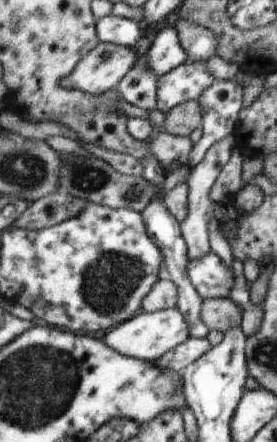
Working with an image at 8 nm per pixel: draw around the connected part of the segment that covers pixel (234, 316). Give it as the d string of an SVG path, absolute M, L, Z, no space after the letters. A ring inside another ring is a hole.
M204 298L201 301L201 321L205 327L218 332L226 332L229 328L241 323L241 311L250 303L238 308L228 298Z

